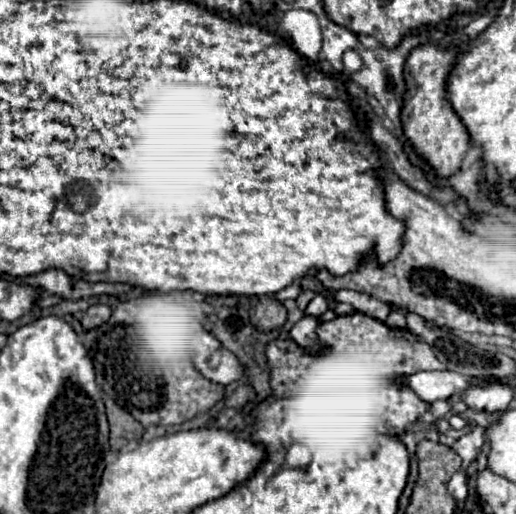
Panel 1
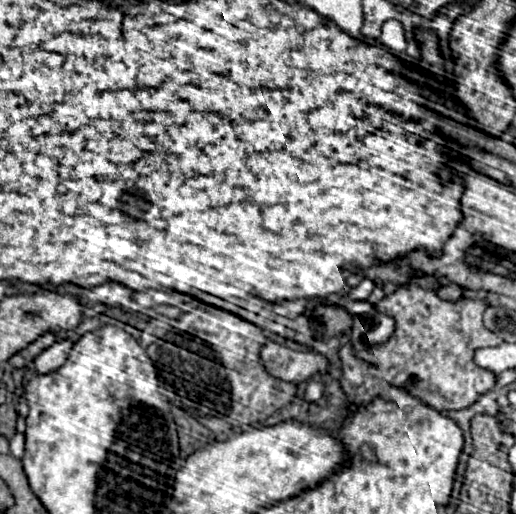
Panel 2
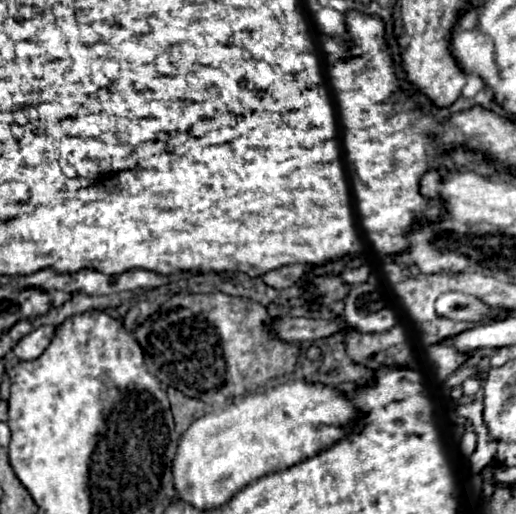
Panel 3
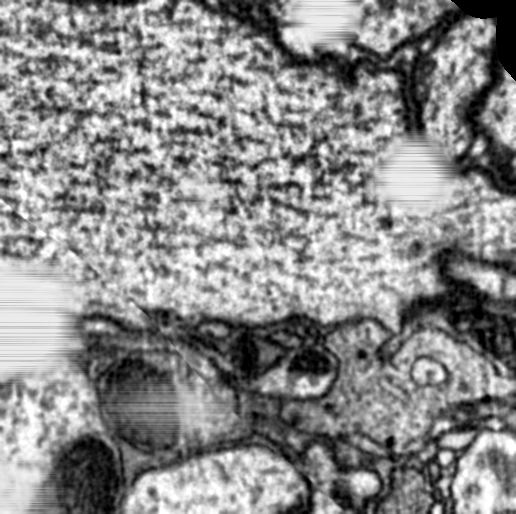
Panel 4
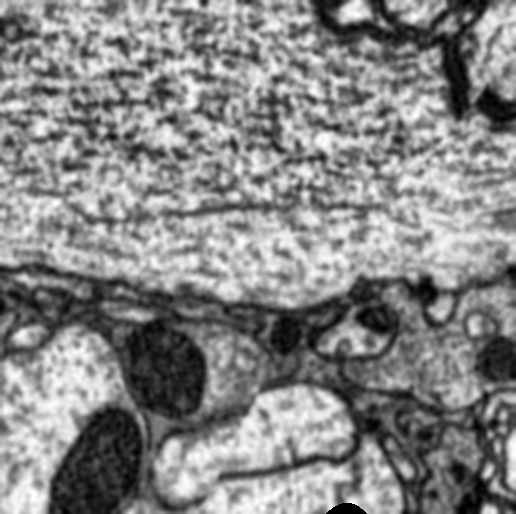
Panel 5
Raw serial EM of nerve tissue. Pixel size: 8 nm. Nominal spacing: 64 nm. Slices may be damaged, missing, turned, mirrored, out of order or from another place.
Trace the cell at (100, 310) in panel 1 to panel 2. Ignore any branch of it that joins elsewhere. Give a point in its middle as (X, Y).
(159, 326)

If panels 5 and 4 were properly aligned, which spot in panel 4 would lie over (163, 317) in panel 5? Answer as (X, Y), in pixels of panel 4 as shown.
(140, 354)

